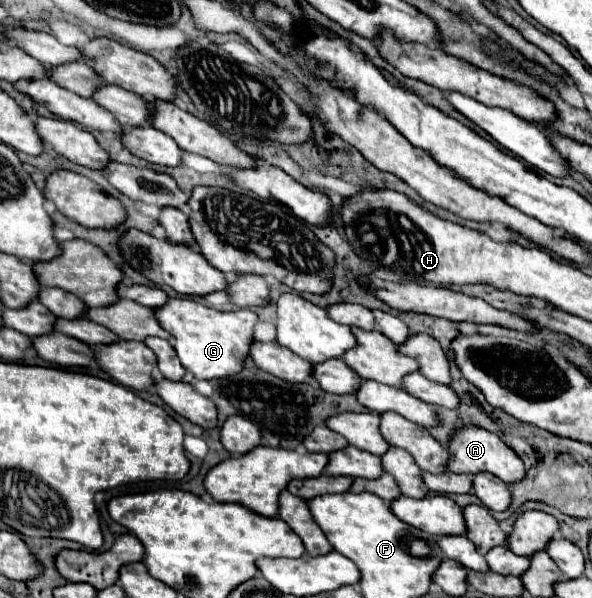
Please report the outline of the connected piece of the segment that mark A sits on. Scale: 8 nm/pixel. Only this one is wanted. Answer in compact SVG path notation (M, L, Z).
M468 425L462 429L462 433L454 433L452 441L450 441L450 463L448 463L448 471L452 473L468 473L468 475L476 475L476 473L492 473L498 479L502 479L504 483L512 485L524 479L526 471L524 471L524 463L520 461L520 457L494 433L486 431L486 429L478 429L474 425Z

